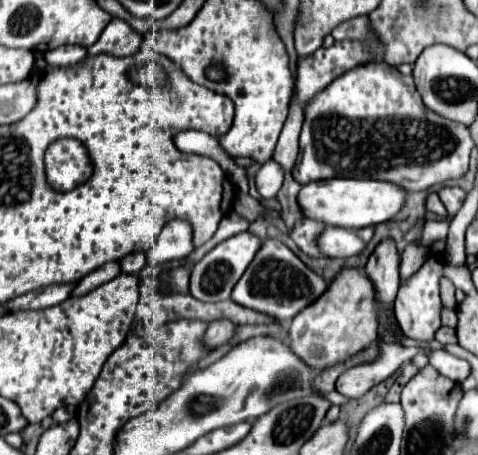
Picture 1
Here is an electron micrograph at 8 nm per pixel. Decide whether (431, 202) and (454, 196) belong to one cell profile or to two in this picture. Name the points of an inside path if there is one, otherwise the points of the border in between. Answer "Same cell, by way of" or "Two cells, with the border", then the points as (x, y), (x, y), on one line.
Two cells, with the border (437, 192), (437, 194), (440, 196), (440, 199), (442, 200), (442, 203), (444, 204), (444, 207), (446, 207), (447, 209), (448, 216)

